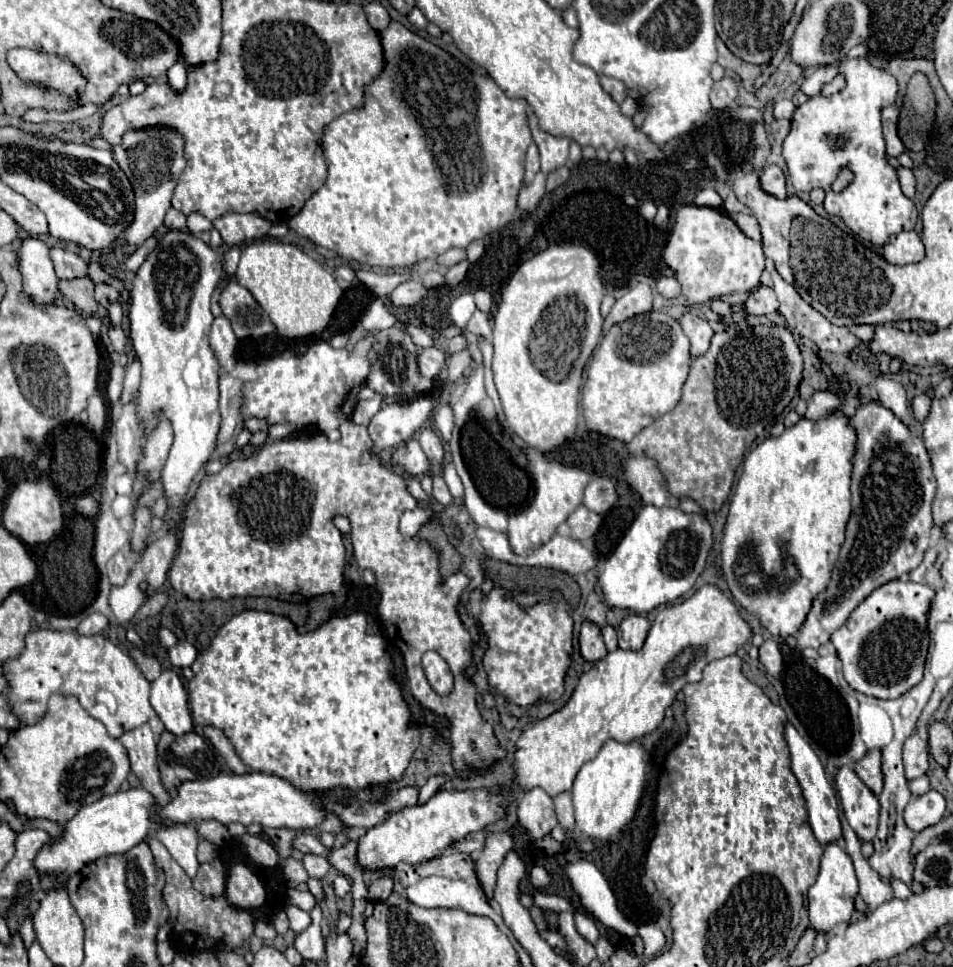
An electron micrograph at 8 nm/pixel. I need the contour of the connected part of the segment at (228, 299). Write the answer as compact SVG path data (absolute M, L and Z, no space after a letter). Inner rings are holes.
M235 279L219 295L219 305L223 315L231 321L237 339L243 337L263 337L275 331L269 315L259 307L253 295L241 287Z

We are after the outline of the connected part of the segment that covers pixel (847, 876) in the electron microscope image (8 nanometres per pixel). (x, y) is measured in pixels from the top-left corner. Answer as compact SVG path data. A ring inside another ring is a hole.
M839 843L825 845L825 853L821 859L821 873L815 885L809 887L807 893L807 907L809 907L809 921L815 933L829 933L835 925L847 923L855 911L855 897L859 893L857 877L853 871L851 857L843 851Z

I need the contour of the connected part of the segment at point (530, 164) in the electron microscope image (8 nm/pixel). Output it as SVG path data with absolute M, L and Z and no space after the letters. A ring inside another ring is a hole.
M531 143L525 159L525 185L529 185L537 173L539 173L539 149L535 147L535 143Z

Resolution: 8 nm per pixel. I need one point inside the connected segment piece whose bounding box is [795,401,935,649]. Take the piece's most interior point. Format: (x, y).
(892, 483)

